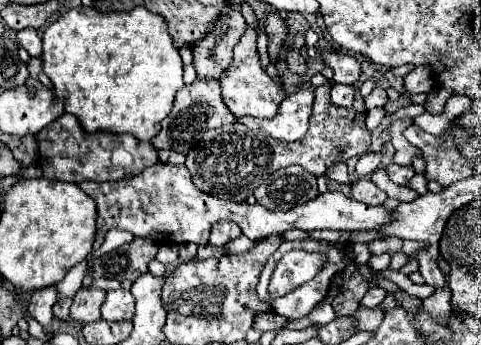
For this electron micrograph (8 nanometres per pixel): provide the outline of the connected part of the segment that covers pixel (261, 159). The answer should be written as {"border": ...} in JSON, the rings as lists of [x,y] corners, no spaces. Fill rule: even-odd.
{"border":[[[329,83],[319,85],[313,91],[315,103],[309,117],[309,129],[305,137],[295,143],[277,141],[267,135],[255,137],[255,133],[241,123],[215,129],[213,137],[199,141],[195,149],[187,155],[185,165],[193,177],[195,187],[219,199],[245,201],[249,195],[253,195],[253,191],[267,175],[287,165],[301,165],[313,175],[323,175],[335,161],[347,161],[353,155],[367,153],[371,145],[371,133],[365,129],[365,115],[357,113],[353,107],[333,105],[329,91]]]}

